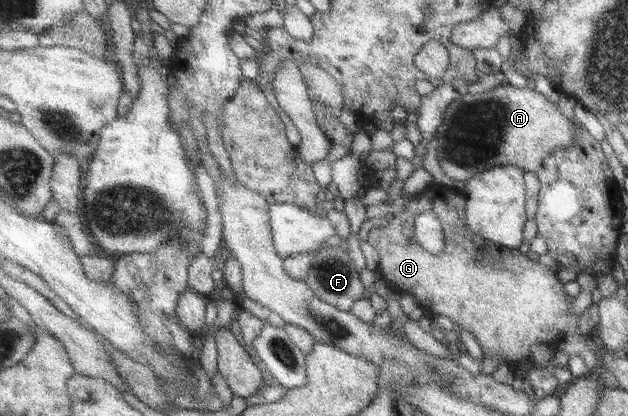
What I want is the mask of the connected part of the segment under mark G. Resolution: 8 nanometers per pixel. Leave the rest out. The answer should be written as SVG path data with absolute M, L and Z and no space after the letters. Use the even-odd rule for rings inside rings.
M430 183L422 193L411 196L406 210L392 216L383 226L376 226L368 233L368 242L377 250L379 263L377 271L399 292L411 293L426 310L448 317L458 327L471 331L481 343L486 356L505 357L504 362L512 365L516 361L527 360L528 353L536 343L560 341L562 333L593 334L599 322L599 304L594 302L585 313L573 313L573 297L564 291L564 283L558 279L556 269L532 260L518 249L504 247L488 241L467 228L464 217L467 211L467 196L461 187L448 187L440 183ZM432 209L443 223L446 243L440 253L426 251L416 239L415 219L424 211Z

